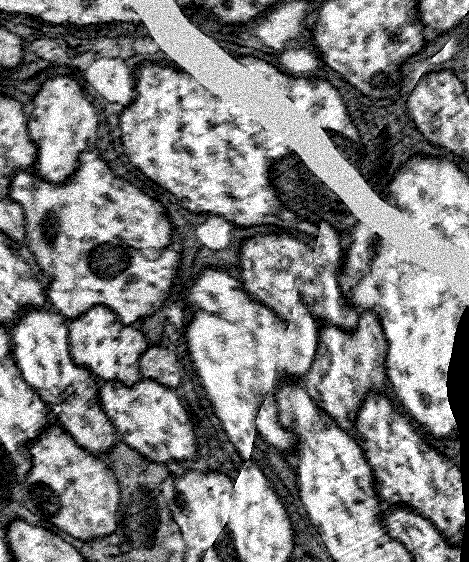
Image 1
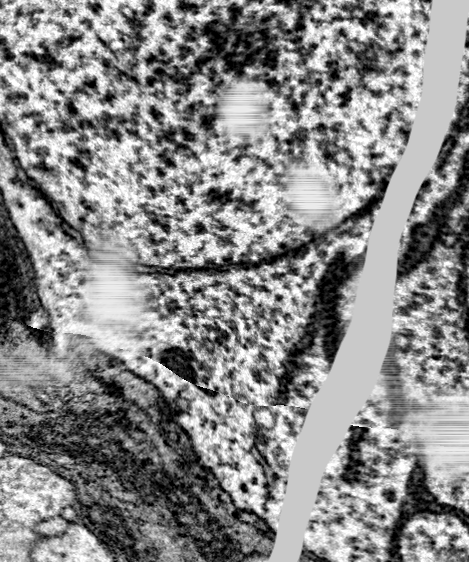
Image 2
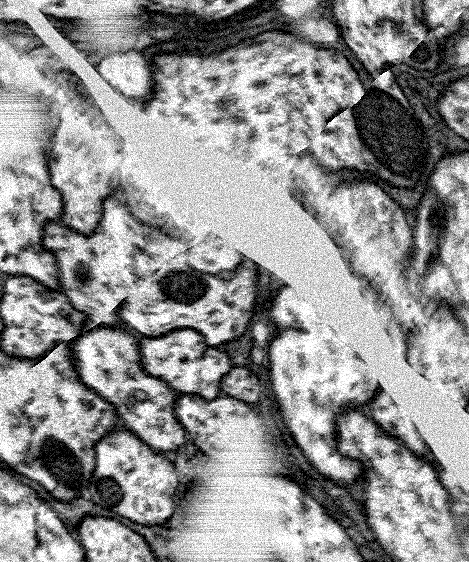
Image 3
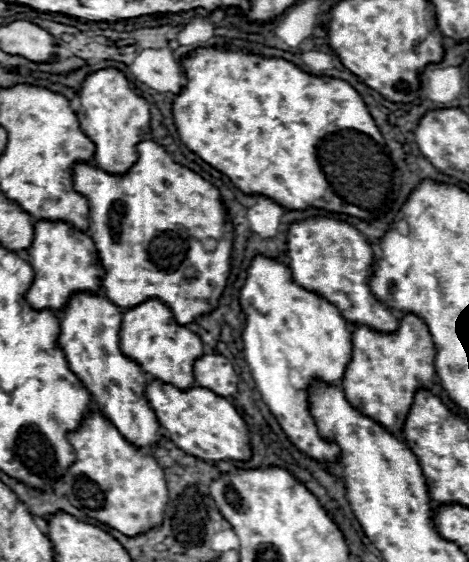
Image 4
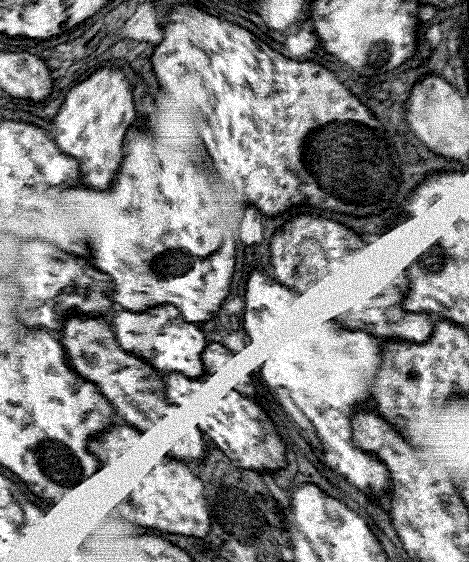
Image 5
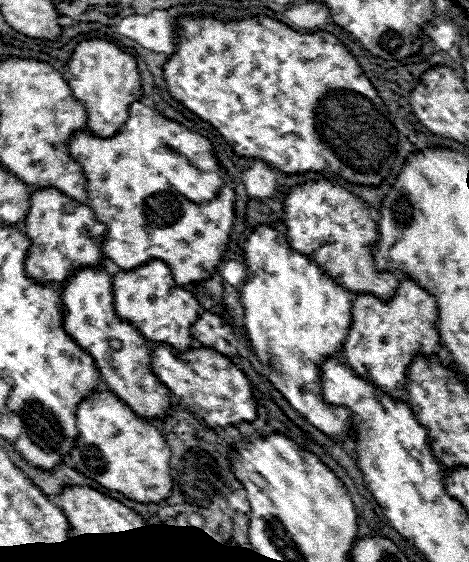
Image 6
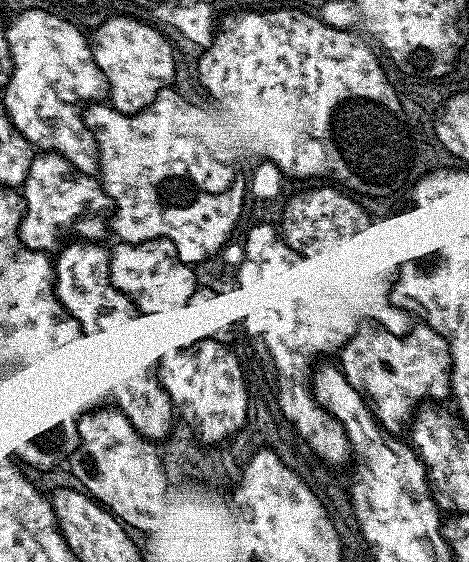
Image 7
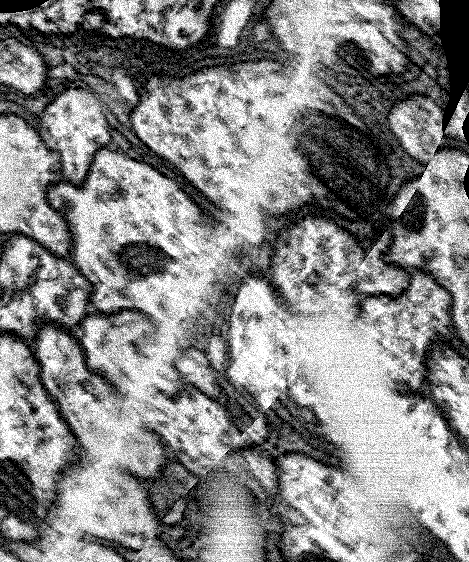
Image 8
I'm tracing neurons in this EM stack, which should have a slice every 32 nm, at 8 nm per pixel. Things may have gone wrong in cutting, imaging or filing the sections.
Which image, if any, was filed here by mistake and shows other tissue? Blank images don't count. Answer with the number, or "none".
2

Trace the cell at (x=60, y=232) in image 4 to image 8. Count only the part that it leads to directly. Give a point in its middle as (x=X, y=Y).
(x=39, y=289)

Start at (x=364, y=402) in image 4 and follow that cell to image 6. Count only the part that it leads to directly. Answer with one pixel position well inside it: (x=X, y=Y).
(x=385, y=338)

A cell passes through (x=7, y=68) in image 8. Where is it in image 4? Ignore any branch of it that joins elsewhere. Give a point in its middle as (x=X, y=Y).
(x=22, y=38)

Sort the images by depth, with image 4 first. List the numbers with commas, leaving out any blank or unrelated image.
4, 1, 3, 6, 7, 5, 8

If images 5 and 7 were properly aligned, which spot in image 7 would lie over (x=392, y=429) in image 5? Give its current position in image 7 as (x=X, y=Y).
(x=362, y=408)

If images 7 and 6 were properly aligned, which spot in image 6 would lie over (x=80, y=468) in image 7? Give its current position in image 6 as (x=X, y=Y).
(x=87, y=465)

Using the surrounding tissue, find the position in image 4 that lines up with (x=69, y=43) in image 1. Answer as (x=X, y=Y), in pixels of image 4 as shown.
(x=110, y=40)

